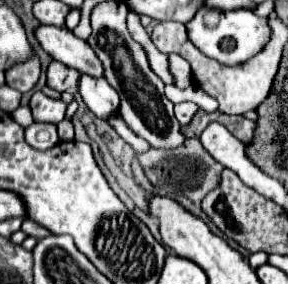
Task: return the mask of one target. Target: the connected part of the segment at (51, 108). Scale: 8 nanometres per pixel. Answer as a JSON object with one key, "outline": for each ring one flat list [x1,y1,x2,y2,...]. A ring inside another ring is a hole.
{"outline":[[41,91,33,93,33,97,31,97,31,111,33,111,33,119,37,123,55,123,57,125,65,119,65,109,67,109,67,105,63,101,49,99]]}

